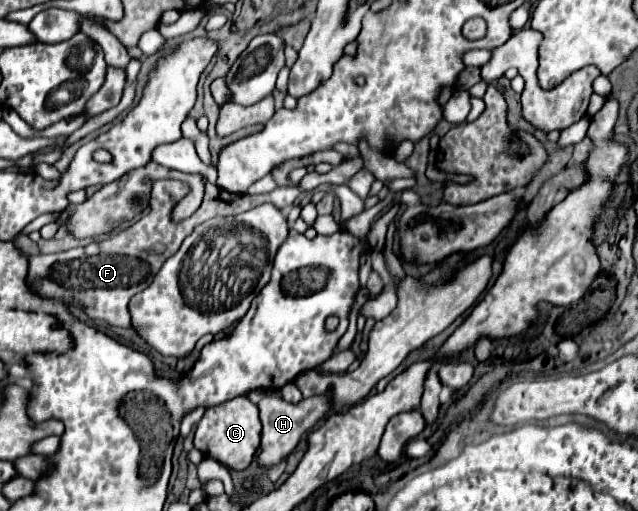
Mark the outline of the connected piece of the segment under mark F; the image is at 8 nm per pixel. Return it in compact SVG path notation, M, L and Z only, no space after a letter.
M361 156L355 158L345 158L341 166L333 168L327 174L317 174L317 172L307 172L303 176L303 180L297 186L281 186L275 188L269 194L257 194L257 196L249 196L249 194L241 194L241 198L237 194L229 194L223 192L219 186L207 182L205 188L205 198L199 206L199 210L179 222L173 224L169 214L175 202L179 202L185 192L187 186L179 180L157 180L153 184L151 190L151 212L147 216L143 216L139 222L135 222L133 226L129 226L127 230L107 238L107 240L99 240L99 242L91 242L87 246L81 248L73 248L67 252L59 252L59 254L39 254L39 256L25 256L29 262L29 270L27 270L27 288L41 296L41 298L49 298L49 300L57 300L63 302L67 306L79 306L91 320L97 322L105 322L107 326L119 326L119 328L129 328L131 326L131 318L129 318L129 310L127 304L131 300L131 296L135 296L137 292L141 292L143 288L147 288L153 280L153 276L159 272L159 268L163 266L163 262L173 256L181 242L195 230L195 226L199 226L205 220L211 220L215 216L235 216L241 214L245 210L251 210L259 204L271 202L273 206L277 206L279 210L291 206L295 202L295 198L307 190L315 190L321 184L343 184L345 180L349 180L355 172L359 172L363 168L363 160Z

